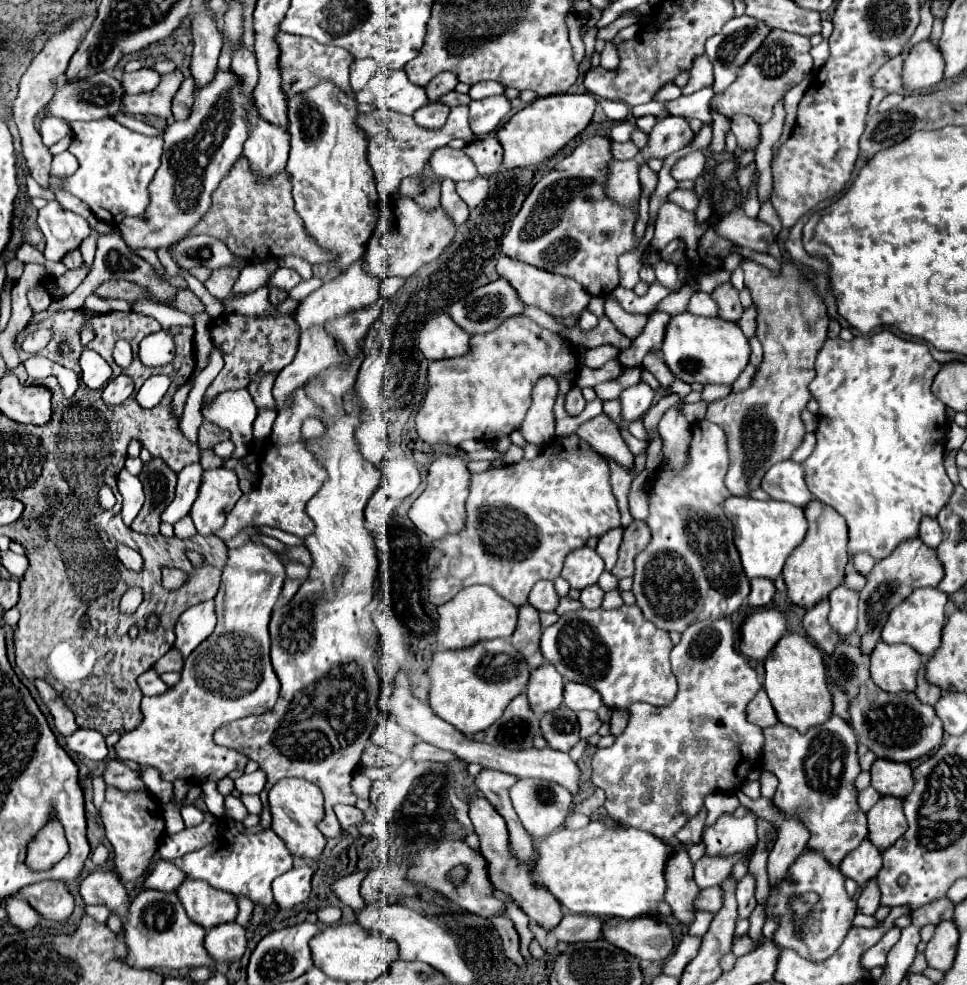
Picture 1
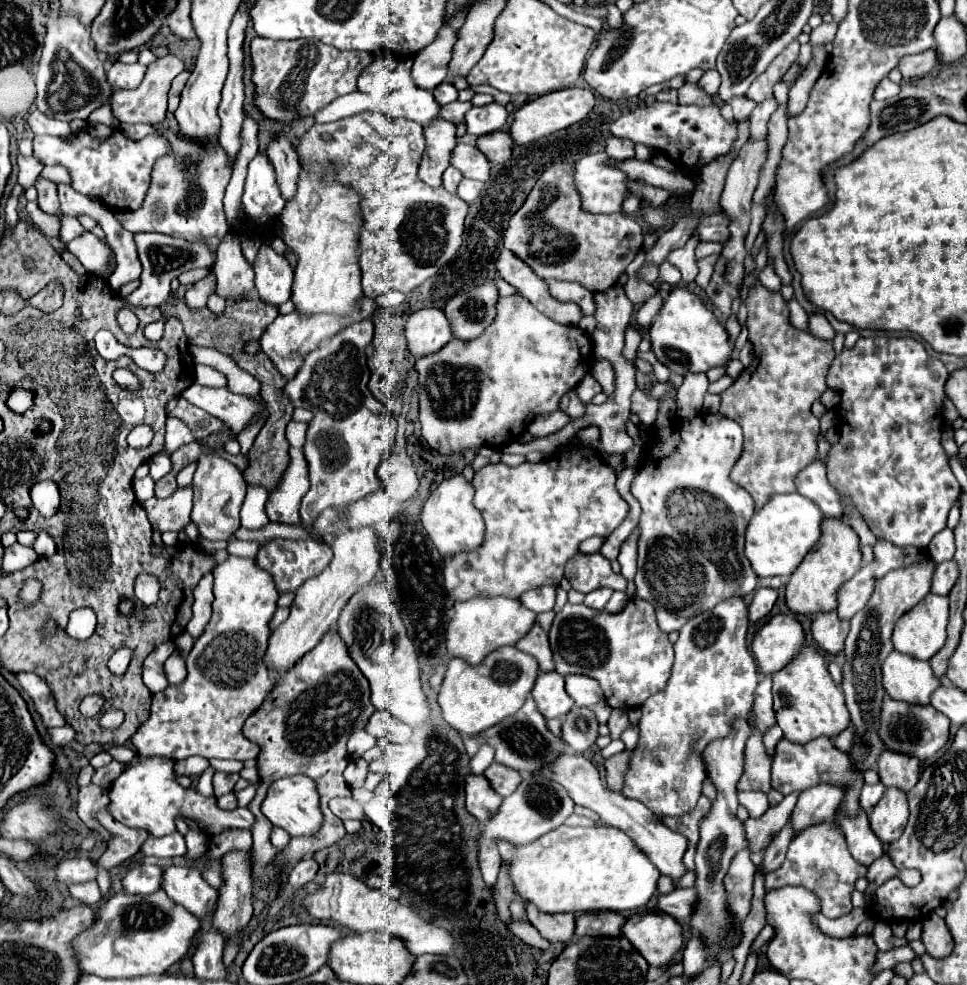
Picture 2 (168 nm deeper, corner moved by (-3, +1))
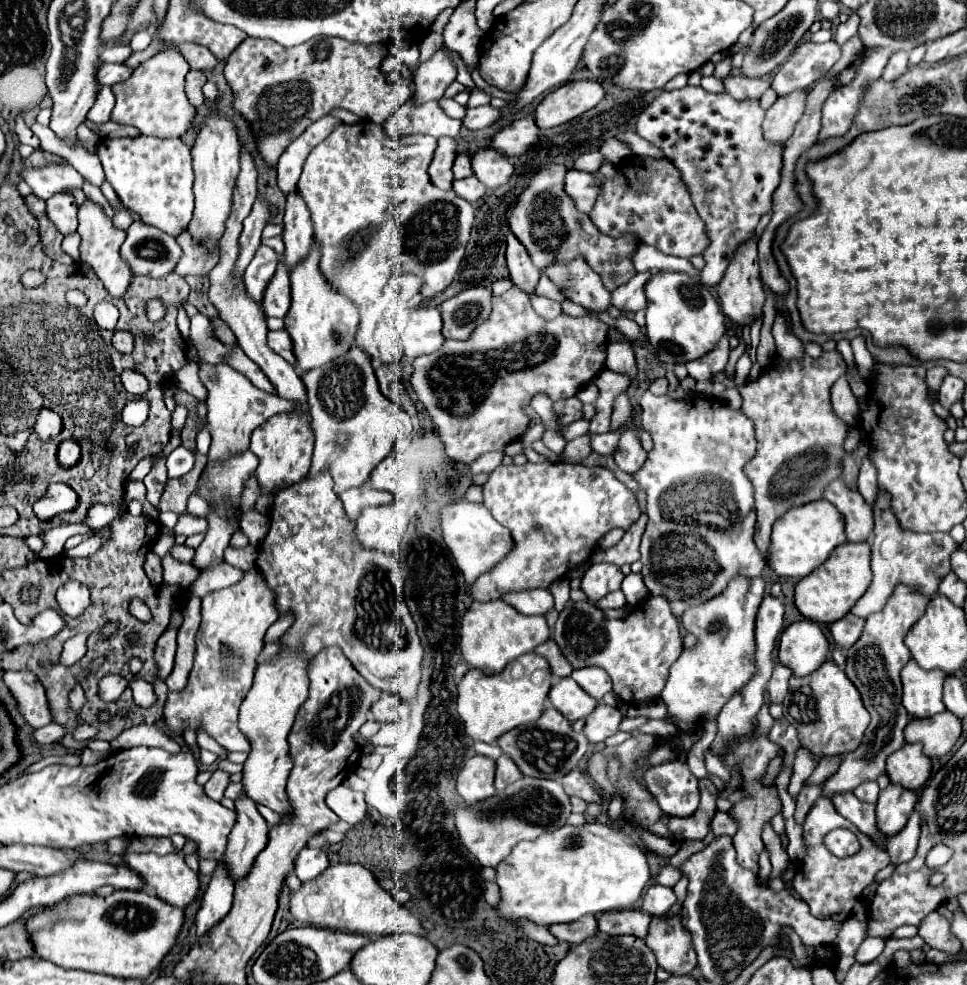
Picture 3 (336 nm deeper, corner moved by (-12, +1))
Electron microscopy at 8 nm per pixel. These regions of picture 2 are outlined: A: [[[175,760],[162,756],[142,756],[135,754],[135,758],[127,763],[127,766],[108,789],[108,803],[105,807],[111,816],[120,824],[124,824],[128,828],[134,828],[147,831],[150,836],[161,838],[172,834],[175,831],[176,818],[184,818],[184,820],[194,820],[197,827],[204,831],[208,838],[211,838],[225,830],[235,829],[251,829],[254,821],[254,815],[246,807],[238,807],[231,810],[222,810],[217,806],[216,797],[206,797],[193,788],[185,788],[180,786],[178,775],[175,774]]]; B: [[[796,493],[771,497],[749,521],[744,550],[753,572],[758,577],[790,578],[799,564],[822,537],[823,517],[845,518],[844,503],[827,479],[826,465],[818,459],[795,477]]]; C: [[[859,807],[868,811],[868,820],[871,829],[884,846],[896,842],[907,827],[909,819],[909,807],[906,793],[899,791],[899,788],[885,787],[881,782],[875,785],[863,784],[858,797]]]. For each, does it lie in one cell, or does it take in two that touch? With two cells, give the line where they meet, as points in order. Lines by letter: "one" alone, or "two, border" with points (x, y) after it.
A: one
B: two, border (796, 493), (808, 497), (824, 516)
C: two, border (886, 787), (882, 791), (878, 802), (867, 810)

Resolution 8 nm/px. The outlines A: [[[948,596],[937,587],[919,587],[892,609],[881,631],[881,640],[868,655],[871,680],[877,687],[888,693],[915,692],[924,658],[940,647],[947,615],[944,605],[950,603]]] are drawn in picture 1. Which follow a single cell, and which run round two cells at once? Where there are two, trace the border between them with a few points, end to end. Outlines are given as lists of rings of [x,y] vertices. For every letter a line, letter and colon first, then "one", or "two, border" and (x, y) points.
A: two, border (880, 640), (889, 643), (909, 644), (924, 657)

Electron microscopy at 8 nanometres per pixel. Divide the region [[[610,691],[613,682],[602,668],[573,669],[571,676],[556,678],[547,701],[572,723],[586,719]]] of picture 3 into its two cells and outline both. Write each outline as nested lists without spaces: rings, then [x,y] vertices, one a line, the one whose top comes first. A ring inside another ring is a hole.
[[[602,668],[573,669],[571,677],[584,692],[592,696],[593,700],[596,701],[603,701],[604,696],[613,691],[613,682]]]
[[[571,676],[556,678],[548,692],[547,701],[570,723],[586,719],[599,703],[584,692]]]

